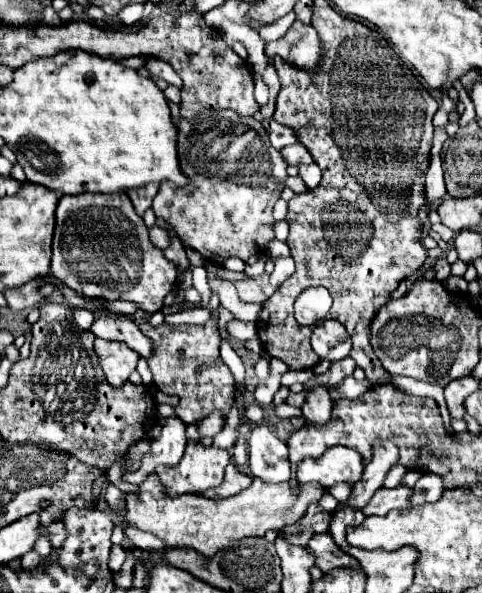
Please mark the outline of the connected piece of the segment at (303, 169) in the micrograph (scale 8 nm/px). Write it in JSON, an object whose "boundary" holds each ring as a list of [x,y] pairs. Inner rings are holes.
{"boundary":[[[308,164],[308,166],[298,166],[298,176],[304,180],[304,184],[312,190],[320,184],[320,168],[316,164]]]}

